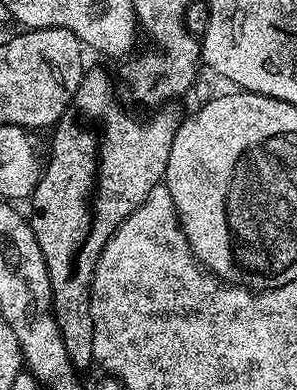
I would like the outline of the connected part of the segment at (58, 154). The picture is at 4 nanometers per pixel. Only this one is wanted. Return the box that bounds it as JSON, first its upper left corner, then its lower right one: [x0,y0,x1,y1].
[28,67,180,369]

